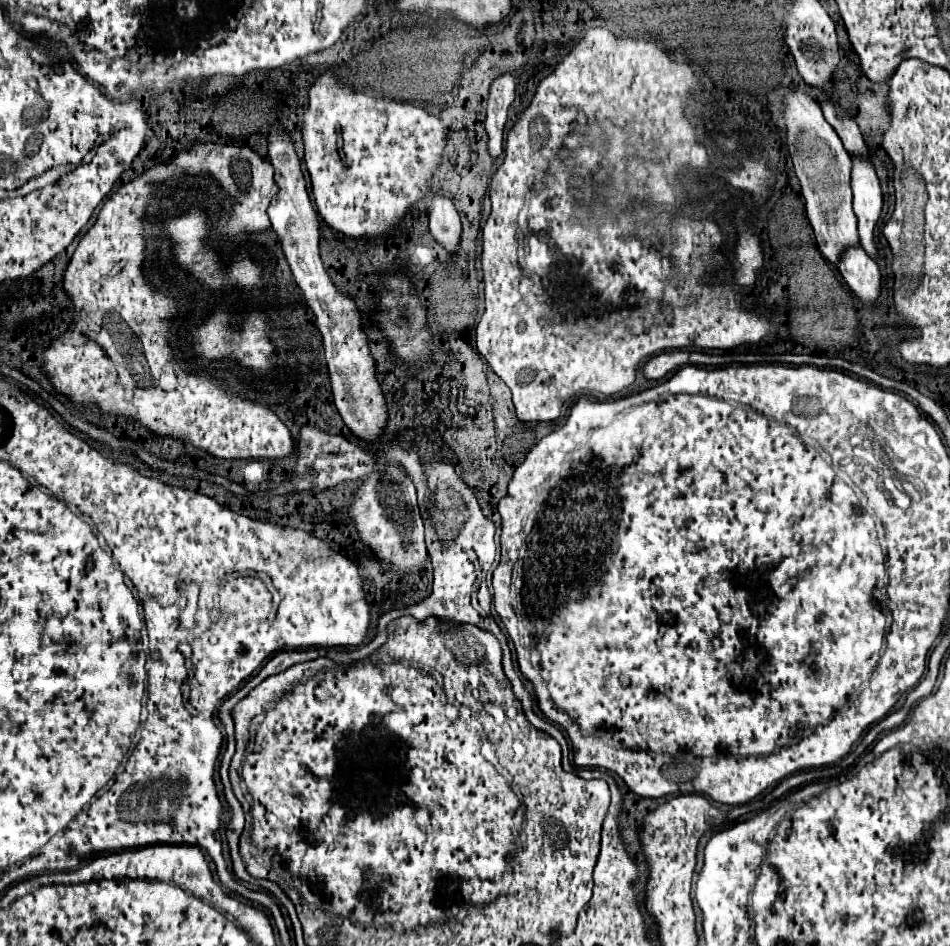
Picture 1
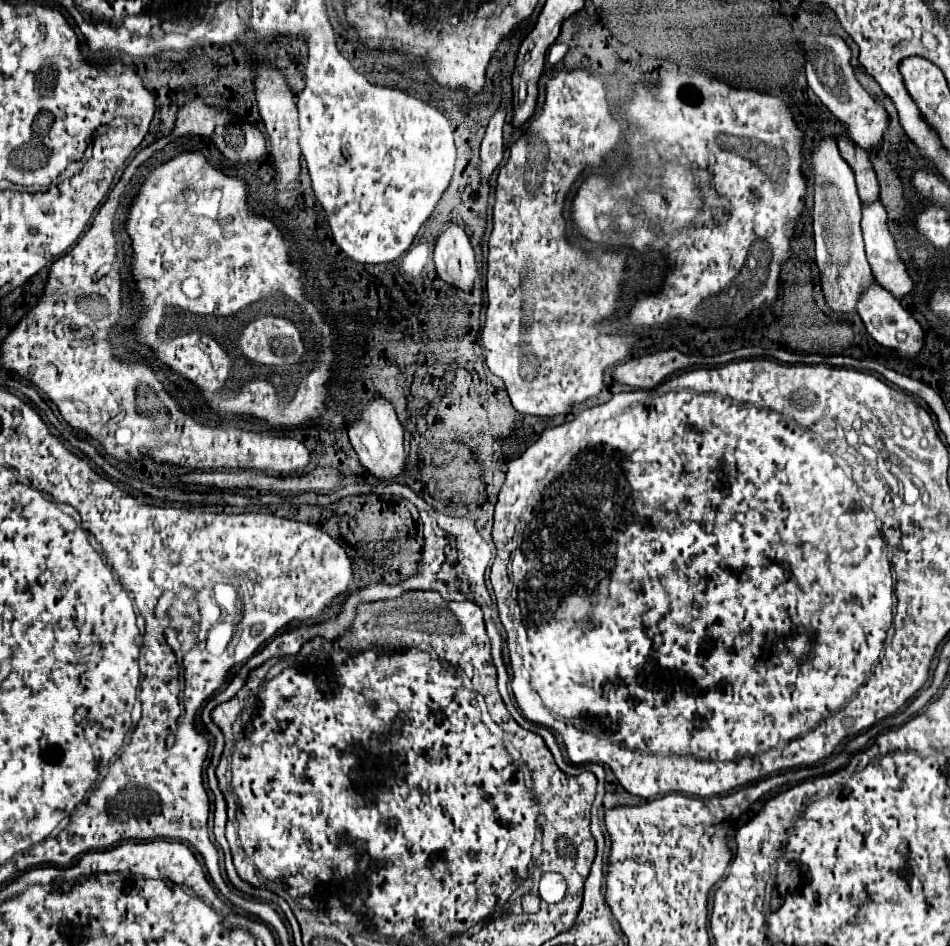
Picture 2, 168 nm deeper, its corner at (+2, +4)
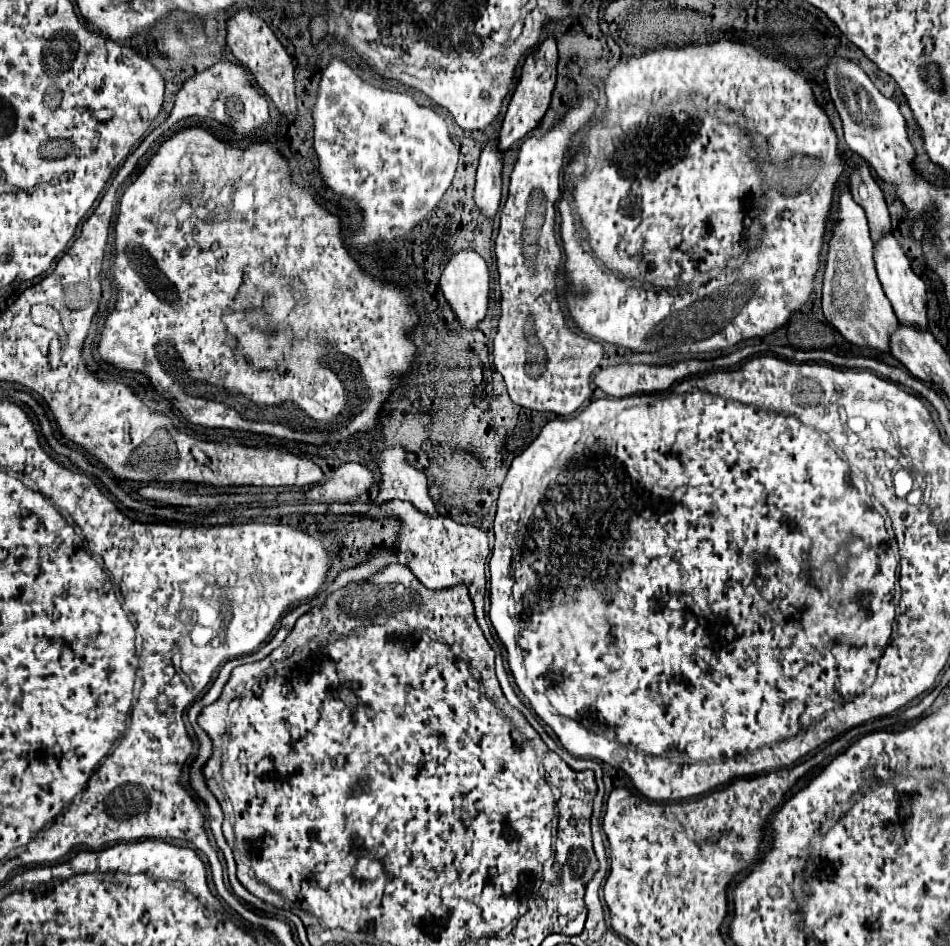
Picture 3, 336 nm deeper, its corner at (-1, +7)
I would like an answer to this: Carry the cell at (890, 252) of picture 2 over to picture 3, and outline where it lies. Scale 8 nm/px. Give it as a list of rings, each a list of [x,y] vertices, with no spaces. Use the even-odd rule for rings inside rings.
[[[885,233],[877,243],[875,243],[875,251],[873,251],[873,259],[875,259],[875,267],[877,267],[877,275],[879,281],[883,285],[883,291],[887,295],[887,299],[893,305],[893,311],[897,315],[897,319],[901,323],[913,323],[919,325],[921,329],[927,329],[927,295],[925,295],[925,283],[913,273],[911,263],[905,255],[905,251],[901,249],[899,241],[893,237],[893,233]]]

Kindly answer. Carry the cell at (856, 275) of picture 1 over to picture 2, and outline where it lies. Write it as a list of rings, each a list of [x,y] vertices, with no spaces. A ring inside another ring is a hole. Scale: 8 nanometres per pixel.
[[[872,284],[860,298],[858,302],[858,314],[868,330],[868,334],[884,348],[892,348],[898,354],[902,354],[908,360],[916,360],[918,354],[924,348],[924,332],[920,328],[920,324],[912,318],[912,314],[908,310],[902,308],[902,304],[888,294],[880,284]]]

